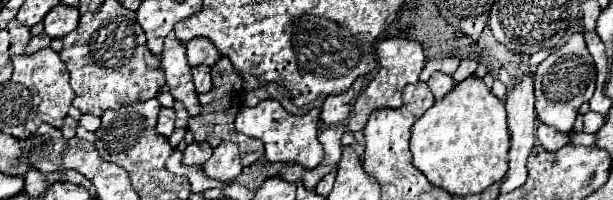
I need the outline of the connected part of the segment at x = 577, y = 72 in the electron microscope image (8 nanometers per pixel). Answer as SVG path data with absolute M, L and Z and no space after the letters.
M578 32L560 50L556 50L544 62L538 64L534 72L536 116L544 124L558 128L560 132L570 132L574 128L578 108L594 96L594 90L596 90L594 60L584 44L584 36Z

